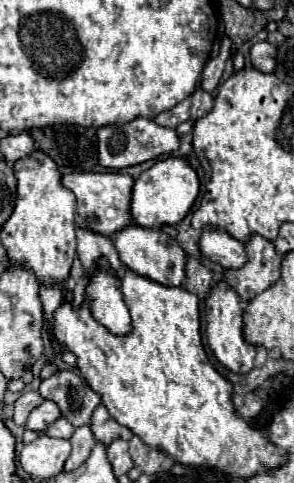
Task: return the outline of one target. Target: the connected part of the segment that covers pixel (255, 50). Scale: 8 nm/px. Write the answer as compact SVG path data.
M256 42L250 46L250 62L260 72L272 72L276 68L276 46L270 42Z

